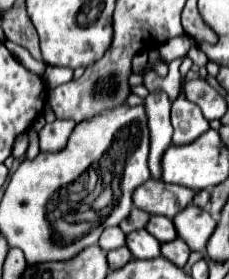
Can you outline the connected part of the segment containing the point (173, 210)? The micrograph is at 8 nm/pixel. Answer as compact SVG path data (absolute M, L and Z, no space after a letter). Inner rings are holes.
M149 179L133 191L133 205L149 215L175 217L193 199L193 191L181 185L169 185L161 179Z

